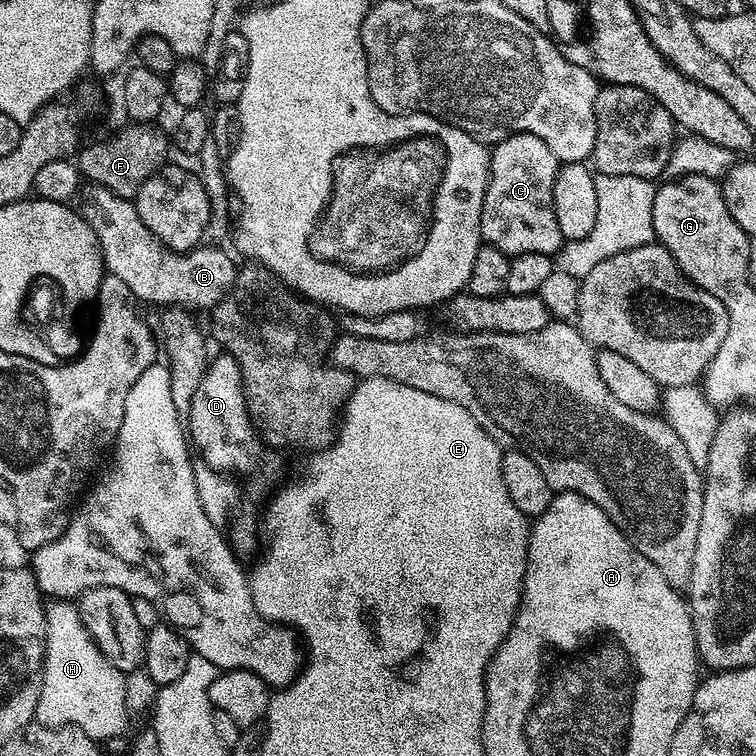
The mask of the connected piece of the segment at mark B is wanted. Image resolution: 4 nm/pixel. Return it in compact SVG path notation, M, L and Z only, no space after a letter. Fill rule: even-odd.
M85 183L78 193L78 211L98 238L107 275L122 278L137 301L211 310L231 290L238 264L222 249L197 246L185 254L164 247L150 226L142 222L135 203L106 190L106 186Z

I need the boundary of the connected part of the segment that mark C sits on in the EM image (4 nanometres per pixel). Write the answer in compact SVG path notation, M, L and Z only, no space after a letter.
M519 132L495 145L488 157L488 185L482 198L480 234L483 243L502 250L509 258L527 252L555 257L565 243L562 230L558 230L558 218L554 218L554 182L560 166L554 150L529 132Z

